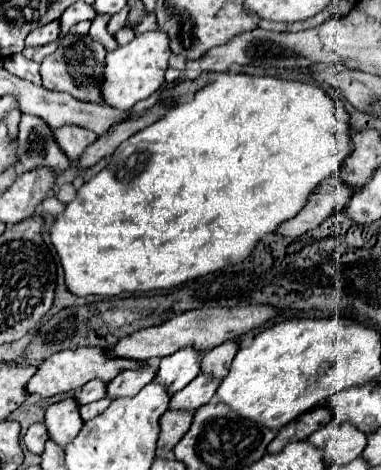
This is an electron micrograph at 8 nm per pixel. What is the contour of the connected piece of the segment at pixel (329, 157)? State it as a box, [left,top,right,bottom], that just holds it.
[50,72,354,296]

